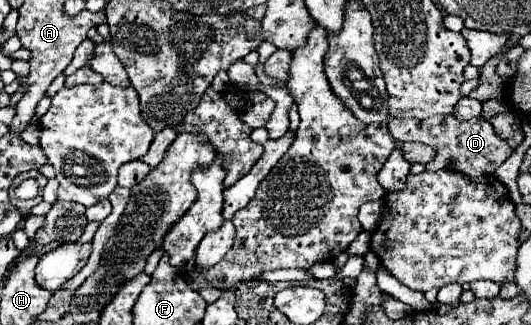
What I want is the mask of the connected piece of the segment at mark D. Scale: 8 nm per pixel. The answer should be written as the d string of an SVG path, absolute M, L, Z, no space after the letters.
M441 115L431 119L391 119L389 121L389 133L397 139L399 129L399 141L419 141L429 147L435 147L435 159L427 163L429 171L435 169L447 169L453 167L467 175L491 175L495 169L515 151L507 139L499 137L493 125L481 117L477 119L457 119L455 115Z

